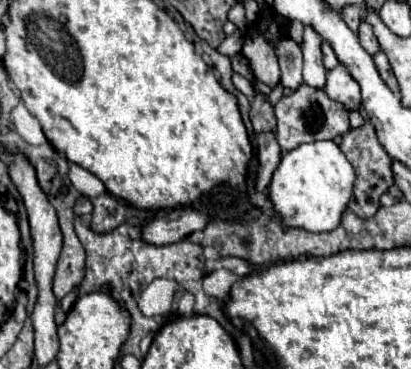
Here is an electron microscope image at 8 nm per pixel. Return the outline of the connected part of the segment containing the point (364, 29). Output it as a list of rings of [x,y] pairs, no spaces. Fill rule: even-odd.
[[[364,21],[360,23],[360,31],[358,31],[358,37],[360,37],[360,45],[370,53],[370,55],[376,55],[380,51],[378,47],[378,41],[370,29],[370,25],[366,25]]]

